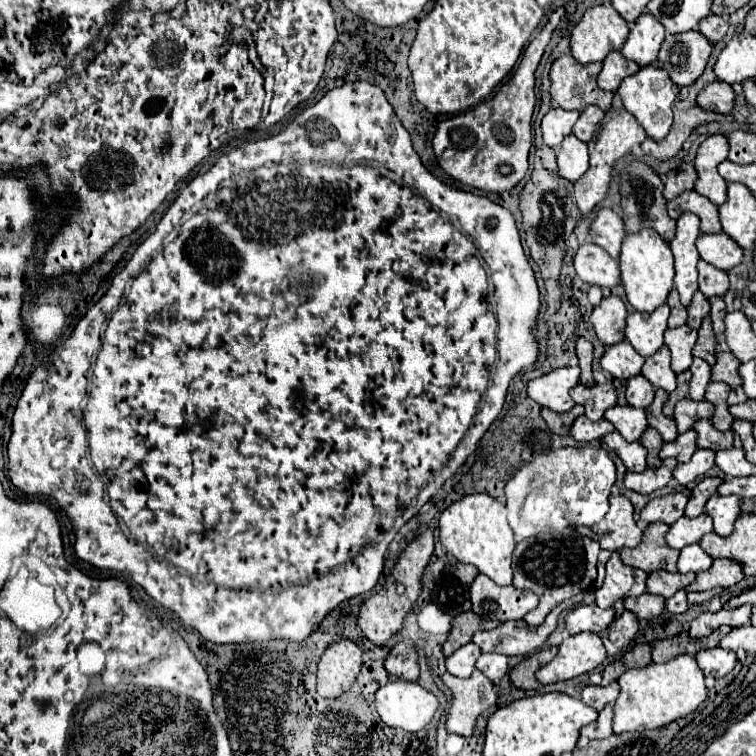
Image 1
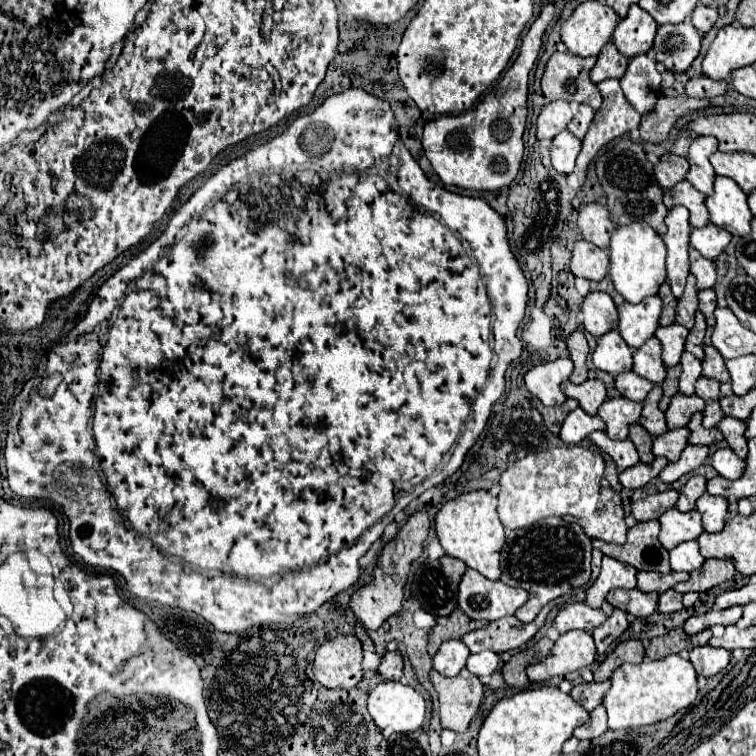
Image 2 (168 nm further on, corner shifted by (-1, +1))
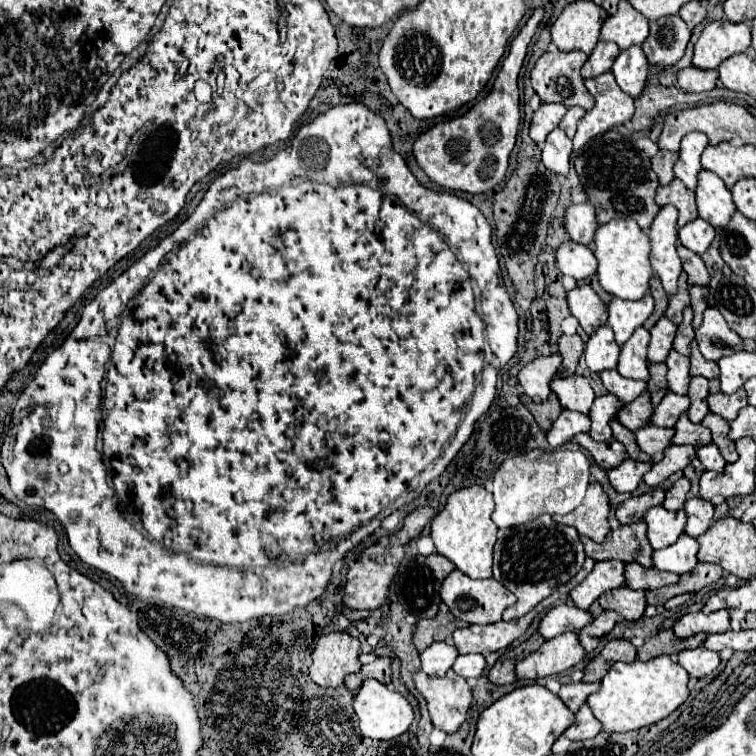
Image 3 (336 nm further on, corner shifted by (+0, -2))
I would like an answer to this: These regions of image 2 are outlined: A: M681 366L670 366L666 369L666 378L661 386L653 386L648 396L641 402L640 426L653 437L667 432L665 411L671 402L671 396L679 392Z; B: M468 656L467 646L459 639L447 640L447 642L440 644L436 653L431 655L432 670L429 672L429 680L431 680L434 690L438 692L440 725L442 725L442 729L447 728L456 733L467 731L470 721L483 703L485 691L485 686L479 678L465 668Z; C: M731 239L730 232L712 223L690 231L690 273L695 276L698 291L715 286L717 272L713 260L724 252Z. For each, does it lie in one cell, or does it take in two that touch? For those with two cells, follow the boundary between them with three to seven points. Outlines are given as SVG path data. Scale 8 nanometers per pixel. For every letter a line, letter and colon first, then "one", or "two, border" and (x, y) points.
A: two, border (661, 386), (662, 392), (658, 400), (658, 407), (664, 413)
B: two, border (464, 668), (453, 676), (445, 676), (432, 669)
C: two, border (690, 245), (701, 253), (712, 261)

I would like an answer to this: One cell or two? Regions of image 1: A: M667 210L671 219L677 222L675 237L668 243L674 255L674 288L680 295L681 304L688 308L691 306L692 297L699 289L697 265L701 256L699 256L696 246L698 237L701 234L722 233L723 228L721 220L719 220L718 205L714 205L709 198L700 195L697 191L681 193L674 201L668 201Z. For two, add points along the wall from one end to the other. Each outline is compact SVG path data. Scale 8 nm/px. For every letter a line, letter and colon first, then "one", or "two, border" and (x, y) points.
A: two, border (676, 220), (684, 212), (690, 211), (700, 221), (700, 231), (702, 233)

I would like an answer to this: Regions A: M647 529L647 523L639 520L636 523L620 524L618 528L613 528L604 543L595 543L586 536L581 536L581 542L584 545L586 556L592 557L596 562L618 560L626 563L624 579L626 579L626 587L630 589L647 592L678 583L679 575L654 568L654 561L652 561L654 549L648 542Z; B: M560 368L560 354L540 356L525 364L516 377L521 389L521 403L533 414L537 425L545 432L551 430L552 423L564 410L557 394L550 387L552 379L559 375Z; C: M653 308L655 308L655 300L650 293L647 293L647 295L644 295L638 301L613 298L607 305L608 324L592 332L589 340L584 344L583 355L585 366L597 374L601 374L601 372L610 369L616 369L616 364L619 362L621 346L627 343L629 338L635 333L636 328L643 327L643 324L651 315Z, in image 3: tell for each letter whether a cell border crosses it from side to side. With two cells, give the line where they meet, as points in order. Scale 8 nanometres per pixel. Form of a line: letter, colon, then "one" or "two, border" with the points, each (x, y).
A: two, border (626, 564), (635, 561), (646, 568), (653, 568)
B: two, border (551, 391), (542, 402), (535, 402), (524, 393), (521, 393)
C: two, border (608, 323), (613, 332), (614, 340), (620, 346)

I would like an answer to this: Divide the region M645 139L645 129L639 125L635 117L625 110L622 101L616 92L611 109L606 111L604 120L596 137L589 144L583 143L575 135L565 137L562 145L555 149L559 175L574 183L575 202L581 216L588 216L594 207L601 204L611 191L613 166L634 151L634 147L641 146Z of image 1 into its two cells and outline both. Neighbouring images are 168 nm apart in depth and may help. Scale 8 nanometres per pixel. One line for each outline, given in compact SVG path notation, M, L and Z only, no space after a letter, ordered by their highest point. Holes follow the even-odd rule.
M616 92L614 94L611 109L606 111L604 120L600 124L600 128L596 137L588 144L589 151L589 169L584 173L583 177L574 184L575 202L581 216L588 216L594 210L594 207L601 204L602 201L609 195L611 191L611 180L613 166L634 151L634 147L641 146L645 139L648 139L645 134L645 129L639 125L635 117L625 110L622 101Z
M575 135L565 137L562 145L555 149L559 175L571 183L576 183L589 169L588 144Z

